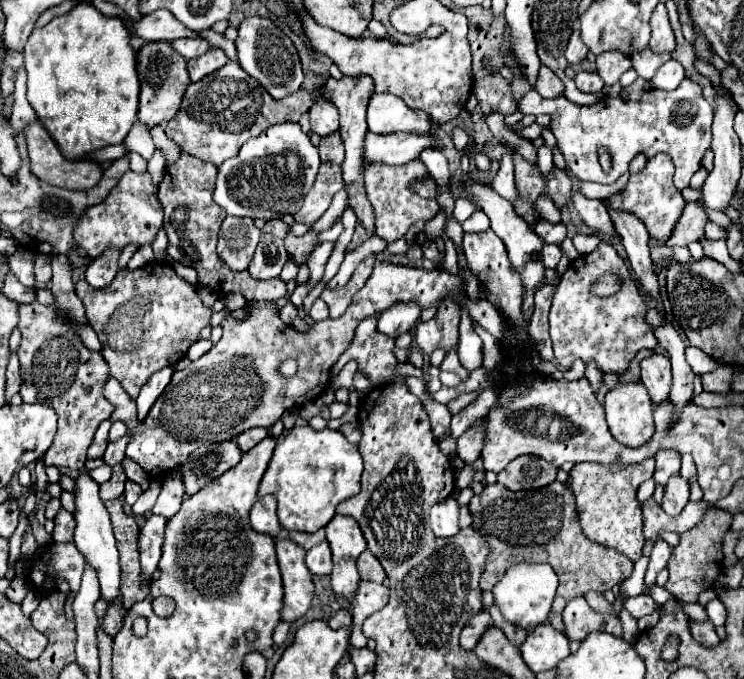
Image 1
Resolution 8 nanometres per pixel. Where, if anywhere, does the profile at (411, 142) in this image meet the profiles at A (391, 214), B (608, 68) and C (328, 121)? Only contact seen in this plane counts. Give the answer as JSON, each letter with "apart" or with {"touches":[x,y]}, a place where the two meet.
{"A":{"touches":[390,165]},"B":"apart","C":"apart"}

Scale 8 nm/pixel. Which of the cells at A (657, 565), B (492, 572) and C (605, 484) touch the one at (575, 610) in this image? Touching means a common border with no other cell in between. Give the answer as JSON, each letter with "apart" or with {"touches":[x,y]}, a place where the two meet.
{"A":"apart","B":{"touches":[570,600]},"C":"apart"}

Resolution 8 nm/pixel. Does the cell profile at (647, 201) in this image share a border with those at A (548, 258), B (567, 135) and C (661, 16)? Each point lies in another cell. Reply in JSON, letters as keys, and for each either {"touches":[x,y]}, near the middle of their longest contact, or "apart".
{"A":"apart","B":{"touches":[673,166]},"C":"apart"}

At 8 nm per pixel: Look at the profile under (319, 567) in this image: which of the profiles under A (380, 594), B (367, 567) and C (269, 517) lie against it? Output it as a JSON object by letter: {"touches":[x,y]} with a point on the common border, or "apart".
{"A":"apart","B":"apart","C":"apart"}

